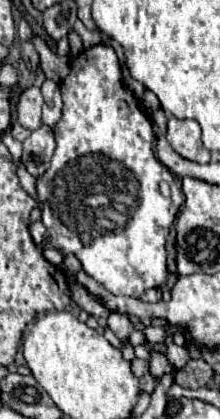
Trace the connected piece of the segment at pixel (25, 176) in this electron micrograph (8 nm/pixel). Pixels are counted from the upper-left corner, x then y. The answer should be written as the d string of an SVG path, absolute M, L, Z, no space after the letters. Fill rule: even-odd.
M23 165L17 169L17 173L19 173L19 181L21 181L21 187L37 201L37 207L41 207L41 203L39 203L39 199L37 199L37 187L35 187L35 183L37 183L37 179L33 177L33 175L29 175L25 169L23 169Z

